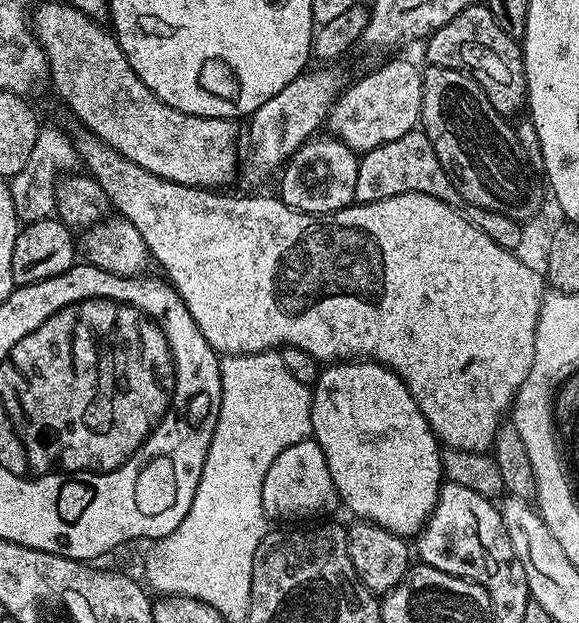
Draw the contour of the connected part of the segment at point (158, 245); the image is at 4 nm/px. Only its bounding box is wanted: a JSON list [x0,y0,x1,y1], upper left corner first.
[74,128,546,451]

